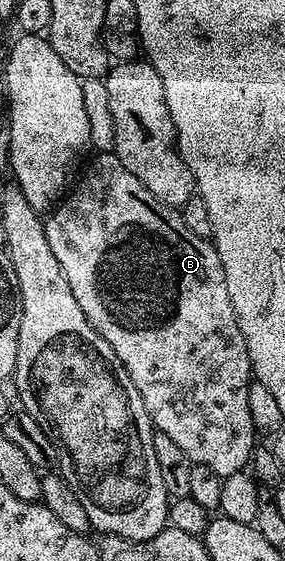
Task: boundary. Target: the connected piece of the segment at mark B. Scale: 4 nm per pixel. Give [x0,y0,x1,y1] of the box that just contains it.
[44,155,258,478]

